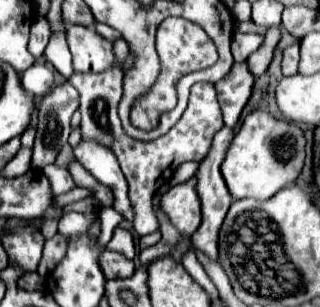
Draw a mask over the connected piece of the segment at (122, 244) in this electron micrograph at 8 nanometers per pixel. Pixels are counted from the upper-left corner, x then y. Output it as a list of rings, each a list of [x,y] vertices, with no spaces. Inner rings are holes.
[[[116,228],[114,230],[114,236],[112,240],[106,244],[108,250],[114,250],[114,252],[120,252],[124,254],[126,258],[134,258],[134,240],[132,240],[132,234],[124,228]]]

